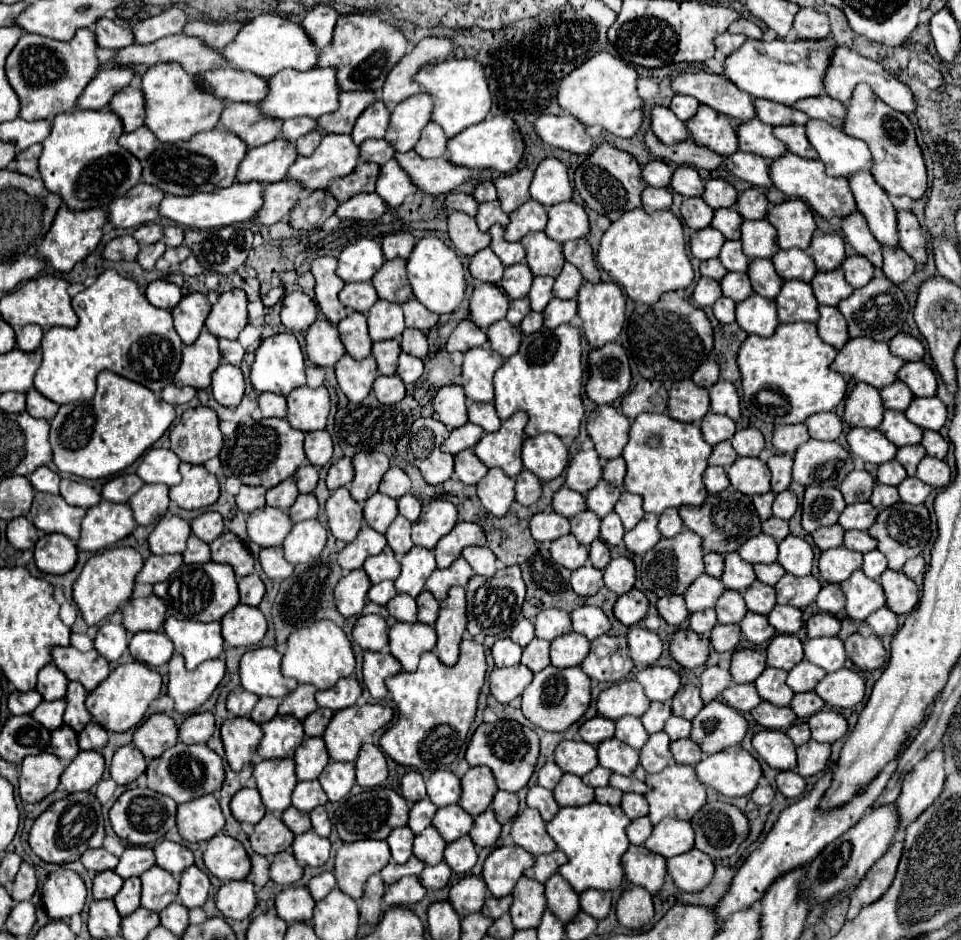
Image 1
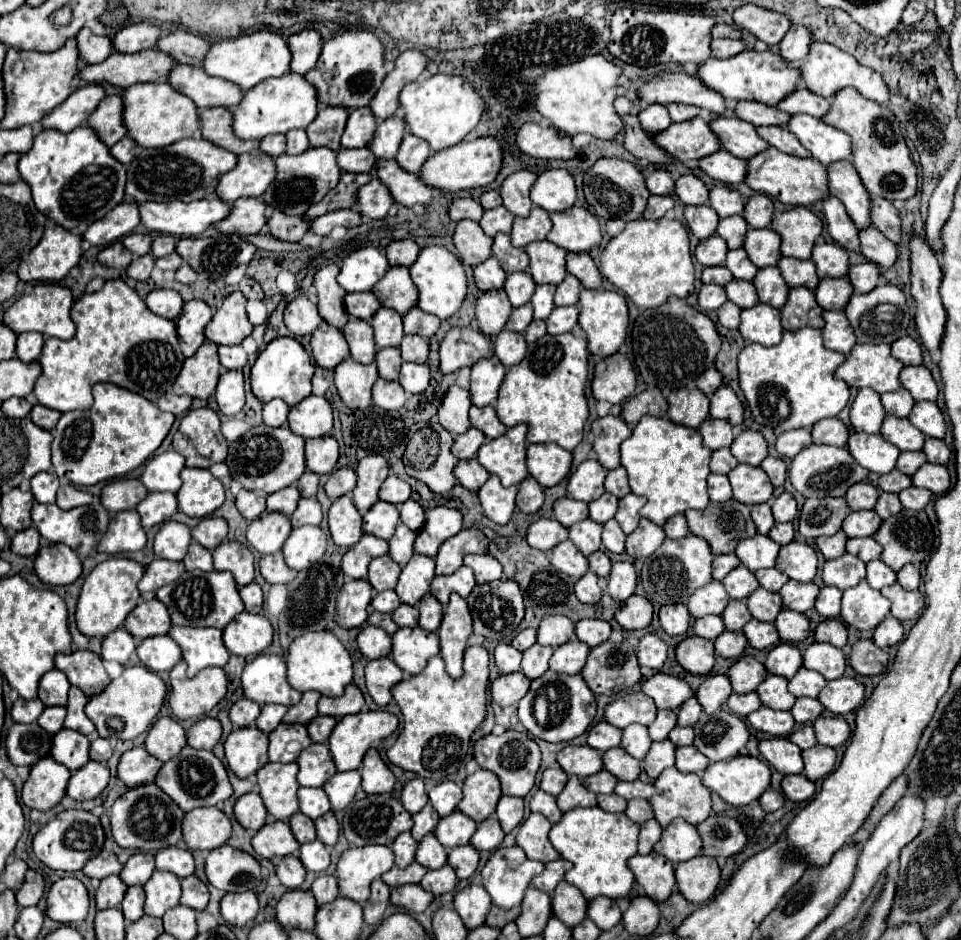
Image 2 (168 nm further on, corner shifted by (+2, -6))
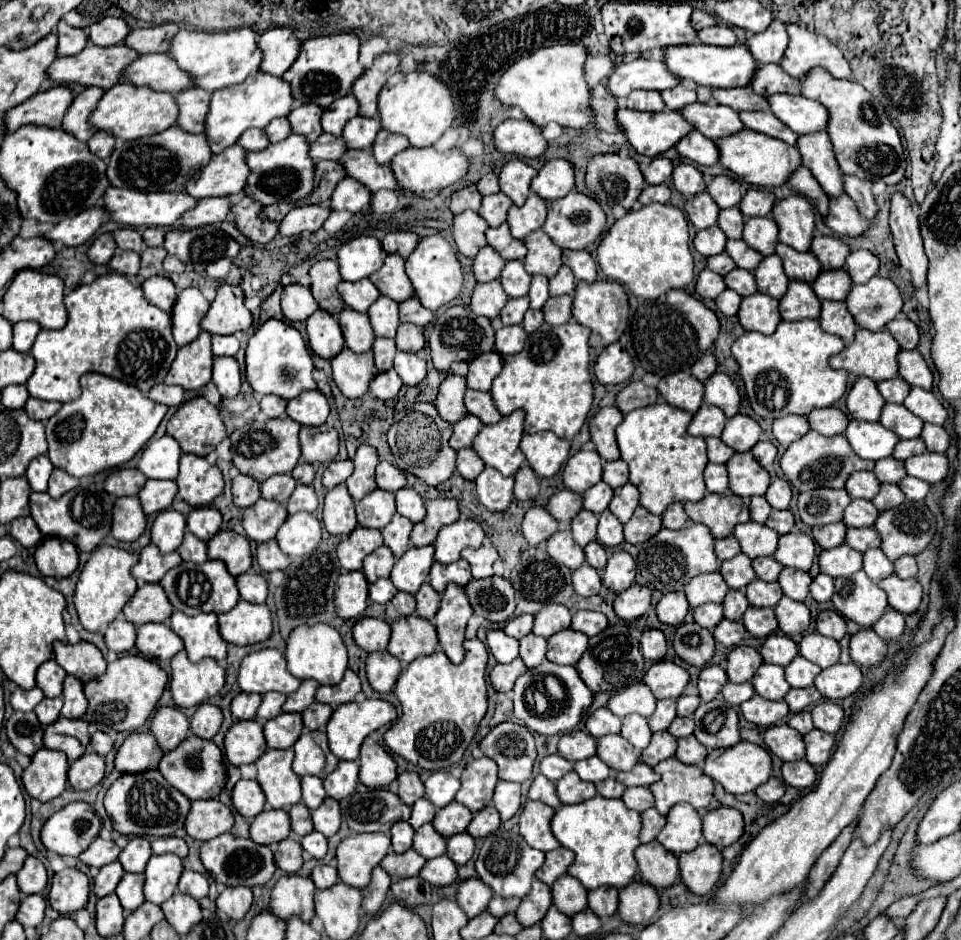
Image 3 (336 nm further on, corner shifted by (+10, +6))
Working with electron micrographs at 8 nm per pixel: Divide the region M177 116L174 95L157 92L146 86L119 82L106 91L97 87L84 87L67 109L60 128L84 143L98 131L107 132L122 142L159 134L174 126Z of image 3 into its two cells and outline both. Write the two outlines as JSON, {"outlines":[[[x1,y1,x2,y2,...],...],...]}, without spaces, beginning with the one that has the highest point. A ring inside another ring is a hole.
{"outlines":[[[119,82,104,91,96,110,89,116,89,123,98,128,98,131,107,132,122,142,159,134,174,126,177,116,178,109,174,95,168,92,157,92,146,86]],[[84,87,67,109,60,128,81,142,87,143,93,134,98,132,98,128,89,123,89,116,96,110,103,93,104,91,97,87]]]}

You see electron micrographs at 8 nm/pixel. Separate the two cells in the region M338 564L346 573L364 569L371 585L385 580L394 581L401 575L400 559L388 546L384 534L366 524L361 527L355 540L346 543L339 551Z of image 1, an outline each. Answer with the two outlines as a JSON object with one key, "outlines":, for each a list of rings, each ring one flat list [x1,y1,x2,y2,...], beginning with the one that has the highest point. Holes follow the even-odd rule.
{"outlines":[[[368,525,361,527,355,540,346,543,338,554,338,564,342,571,348,573,352,570,363,569,365,559,369,556,380,554,381,550,387,546,387,539,384,534,370,528]],[[388,545,381,550,380,554,365,559,363,569,369,576,371,585,380,584,385,580,394,581,401,575,400,559]]]}

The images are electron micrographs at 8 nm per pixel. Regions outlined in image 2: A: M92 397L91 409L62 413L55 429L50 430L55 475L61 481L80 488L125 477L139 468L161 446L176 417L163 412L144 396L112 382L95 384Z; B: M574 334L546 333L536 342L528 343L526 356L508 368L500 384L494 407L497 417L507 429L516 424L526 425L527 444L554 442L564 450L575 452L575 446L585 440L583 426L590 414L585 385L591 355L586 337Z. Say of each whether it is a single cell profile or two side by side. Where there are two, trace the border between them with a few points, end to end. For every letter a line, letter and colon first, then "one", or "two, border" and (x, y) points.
A: one
B: one

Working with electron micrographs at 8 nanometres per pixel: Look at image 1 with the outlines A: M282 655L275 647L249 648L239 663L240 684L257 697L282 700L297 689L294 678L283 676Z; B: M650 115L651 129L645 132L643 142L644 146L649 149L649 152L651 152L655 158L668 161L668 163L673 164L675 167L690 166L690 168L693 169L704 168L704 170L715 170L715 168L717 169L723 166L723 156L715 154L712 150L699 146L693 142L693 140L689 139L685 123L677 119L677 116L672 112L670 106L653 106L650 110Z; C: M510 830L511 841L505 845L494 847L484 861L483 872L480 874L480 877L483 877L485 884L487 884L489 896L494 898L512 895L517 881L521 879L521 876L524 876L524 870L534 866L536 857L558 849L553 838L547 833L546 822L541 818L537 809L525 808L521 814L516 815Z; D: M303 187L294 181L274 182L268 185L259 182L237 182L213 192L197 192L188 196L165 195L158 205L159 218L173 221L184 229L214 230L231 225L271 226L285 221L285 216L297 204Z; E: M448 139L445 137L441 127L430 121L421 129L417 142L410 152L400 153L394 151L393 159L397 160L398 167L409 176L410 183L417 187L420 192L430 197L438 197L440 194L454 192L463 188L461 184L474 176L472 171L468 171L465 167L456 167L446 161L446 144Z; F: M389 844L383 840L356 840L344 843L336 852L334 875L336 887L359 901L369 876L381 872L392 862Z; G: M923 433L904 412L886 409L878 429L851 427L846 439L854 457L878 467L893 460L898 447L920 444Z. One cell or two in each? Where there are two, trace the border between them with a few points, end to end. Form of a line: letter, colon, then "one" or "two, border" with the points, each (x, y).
A: one
B: two, border (651, 129), (654, 135), (664, 143), (669, 144), (688, 139)
C: two, border (509, 841), (527, 849), (535, 857)
D: two, border (264, 185), (261, 192), (262, 203), (251, 218), (251, 222)
E: two, border (411, 149), (422, 158), (444, 156)
F: one
G: two, border (878, 428), (887, 438), (897, 447)

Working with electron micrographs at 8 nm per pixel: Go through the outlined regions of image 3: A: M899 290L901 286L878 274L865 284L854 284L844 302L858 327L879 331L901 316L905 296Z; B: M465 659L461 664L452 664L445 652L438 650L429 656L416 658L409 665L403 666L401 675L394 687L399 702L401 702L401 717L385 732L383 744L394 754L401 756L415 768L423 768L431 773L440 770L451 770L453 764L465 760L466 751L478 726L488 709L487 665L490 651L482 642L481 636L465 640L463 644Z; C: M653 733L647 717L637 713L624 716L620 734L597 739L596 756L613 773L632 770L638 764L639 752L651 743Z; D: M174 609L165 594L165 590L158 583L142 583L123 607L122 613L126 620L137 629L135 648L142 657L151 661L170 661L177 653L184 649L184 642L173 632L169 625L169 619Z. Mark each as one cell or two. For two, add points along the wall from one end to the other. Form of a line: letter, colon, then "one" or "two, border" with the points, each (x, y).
A: one
B: one
C: two, border (619, 735), (622, 735), (638, 752)
D: two, border (168, 622), (148, 622), (136, 627)

